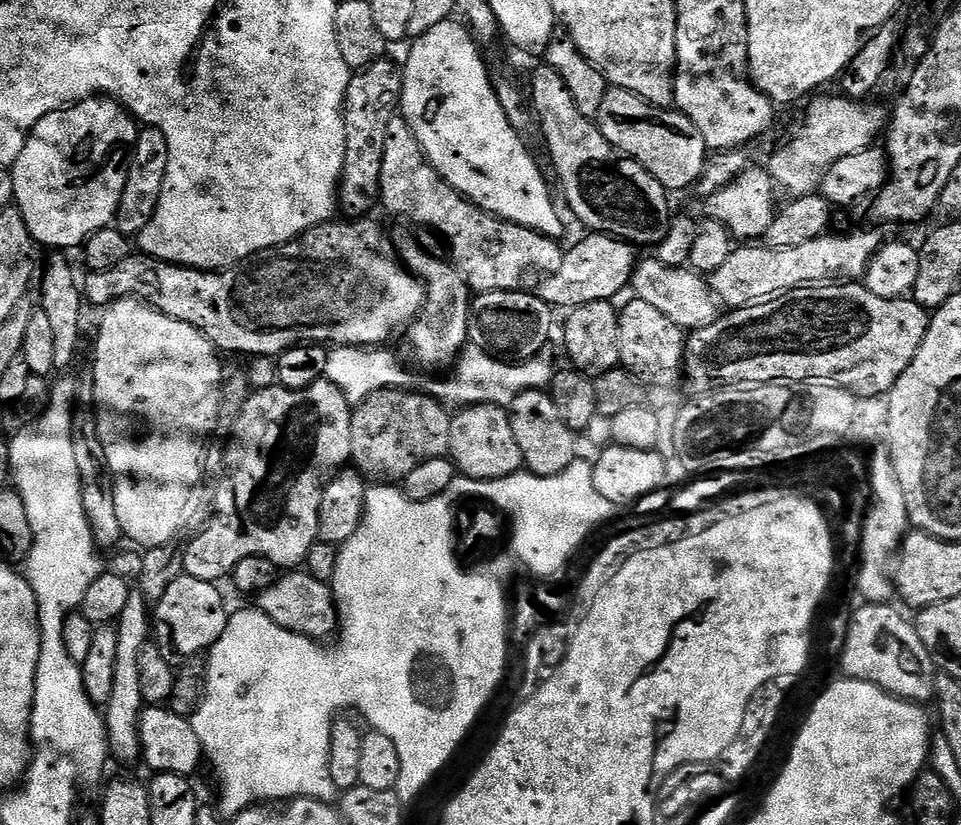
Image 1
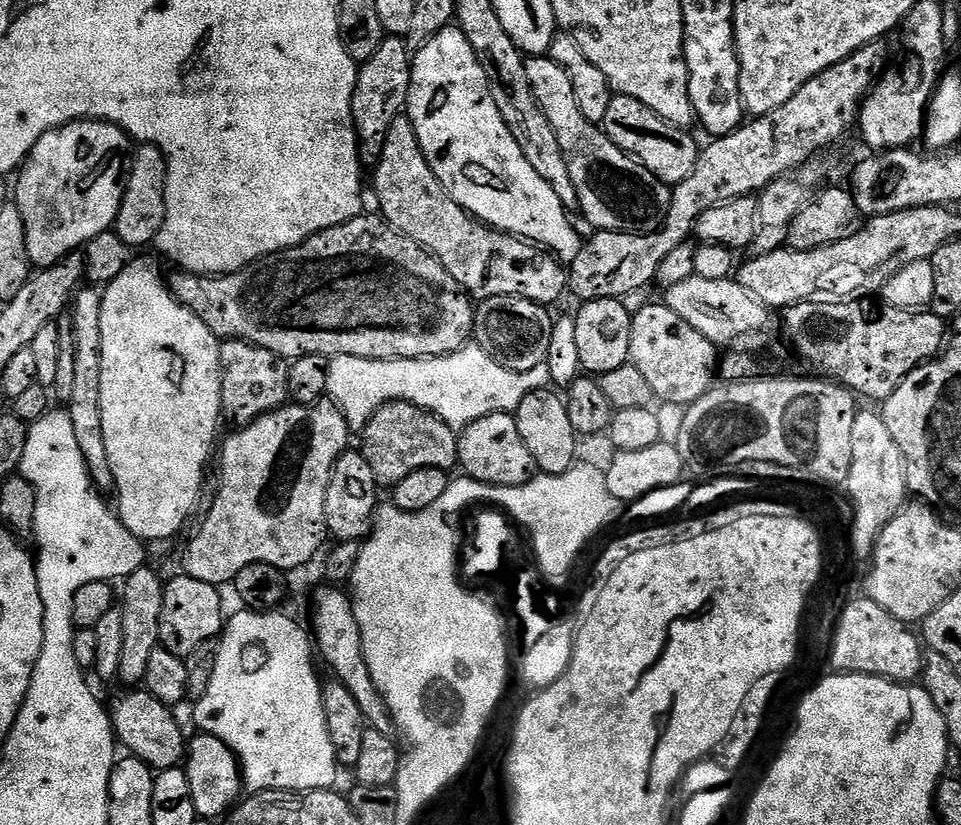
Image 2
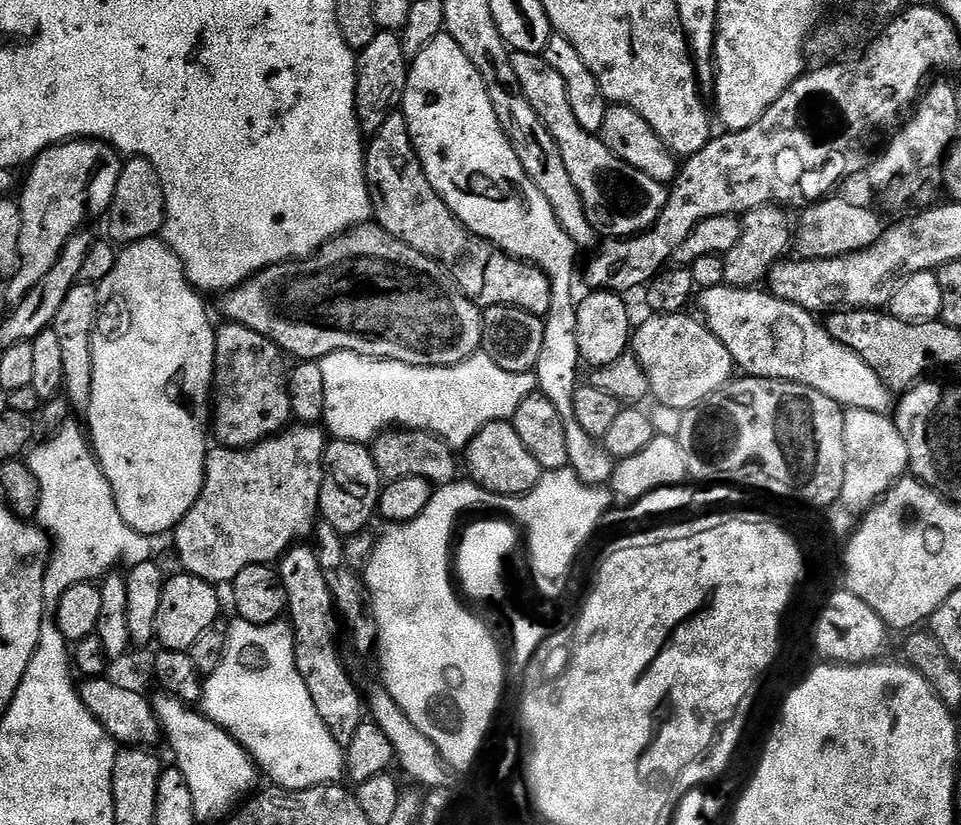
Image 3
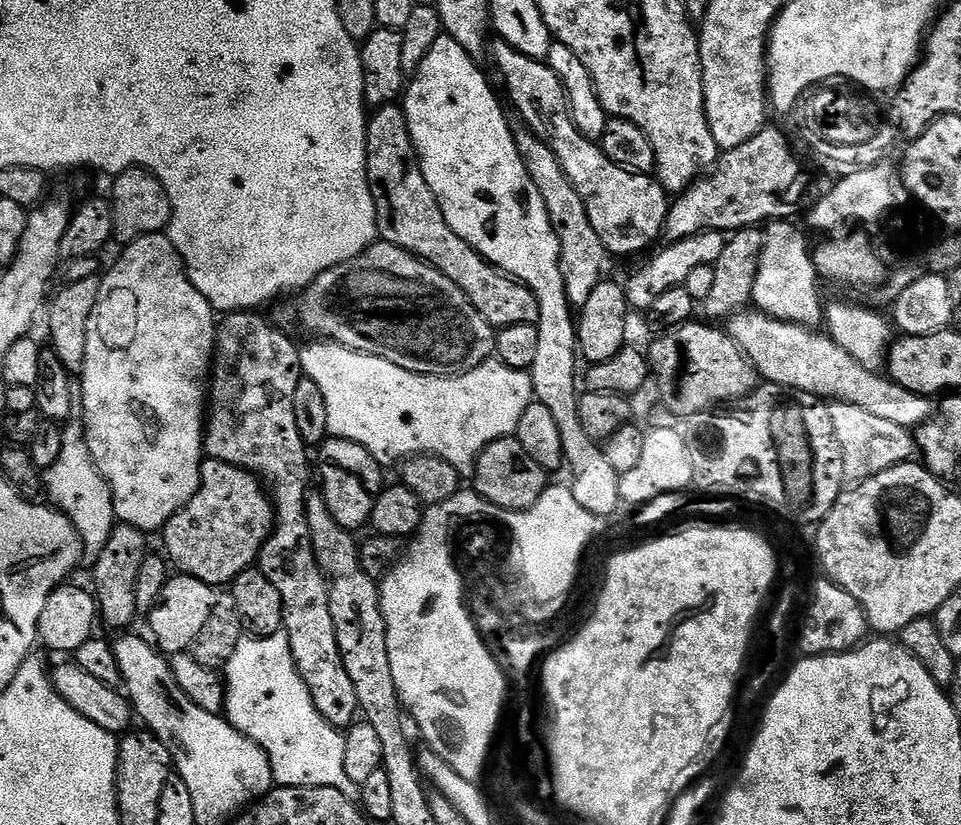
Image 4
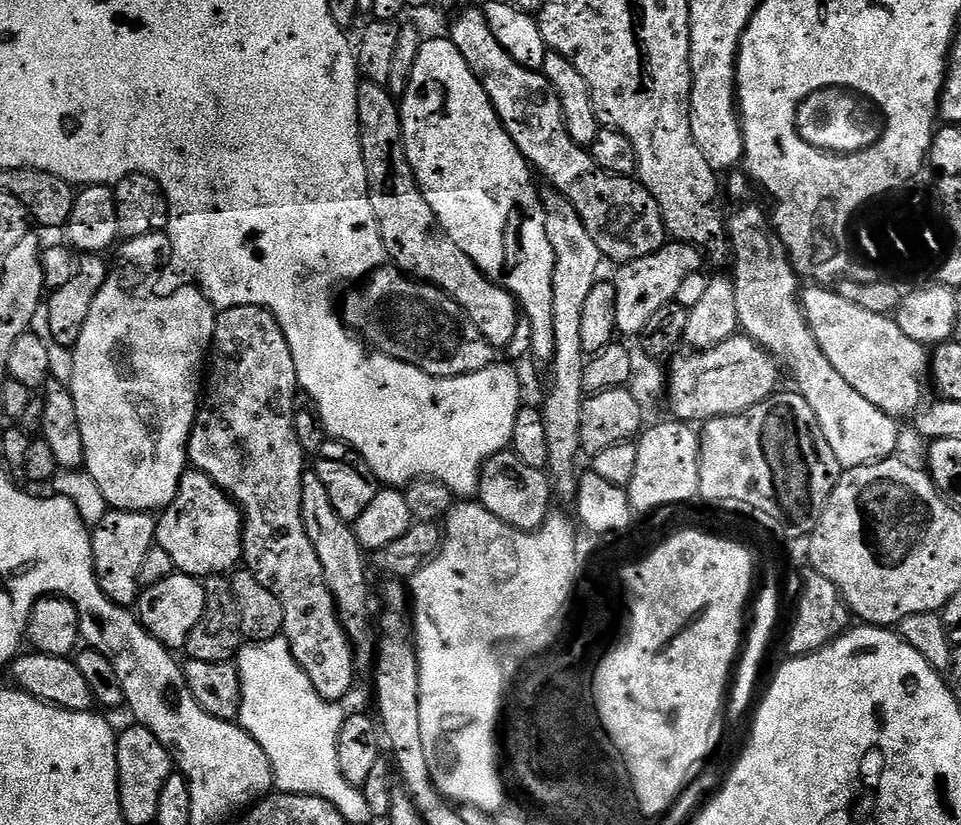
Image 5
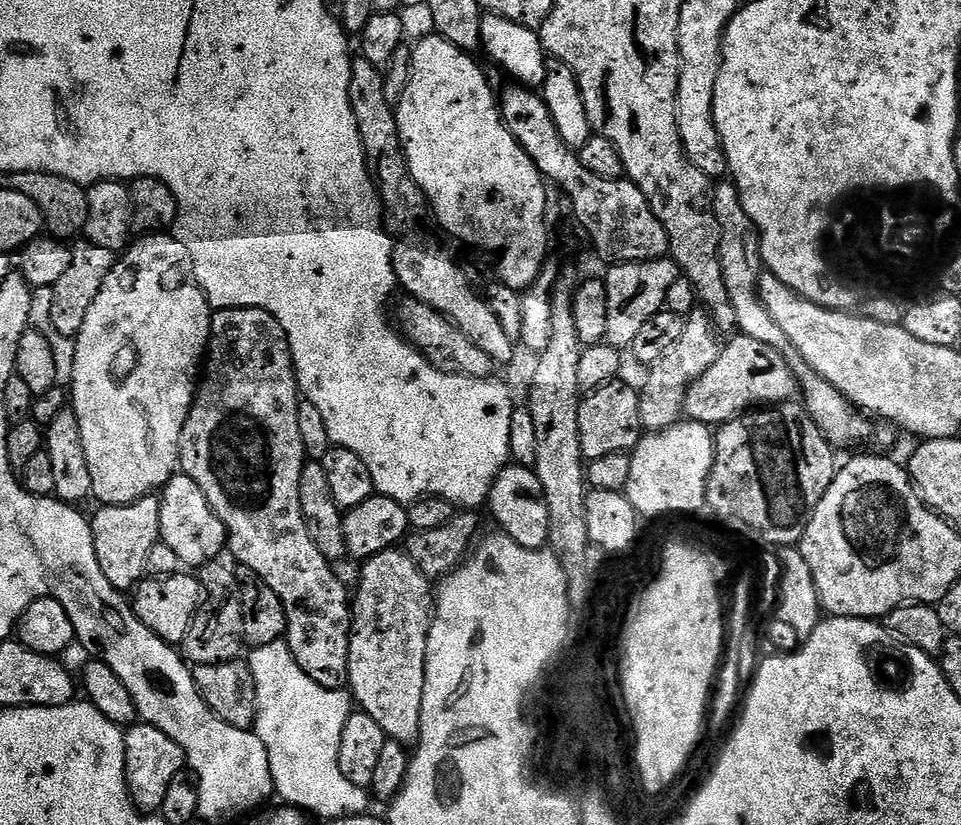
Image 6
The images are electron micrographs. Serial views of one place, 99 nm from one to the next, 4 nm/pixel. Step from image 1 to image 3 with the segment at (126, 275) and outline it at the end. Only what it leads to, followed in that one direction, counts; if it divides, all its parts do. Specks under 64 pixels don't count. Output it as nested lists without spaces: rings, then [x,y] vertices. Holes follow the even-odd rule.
[[[375,222],[360,224],[357,228],[352,228],[350,231],[334,237],[323,248],[319,248],[315,254],[308,256],[305,260],[288,260],[285,264],[275,264],[260,272],[255,272],[245,284],[227,293],[221,300],[224,300],[221,302],[220,308],[224,311],[223,319],[225,321],[241,324],[266,338],[270,338],[270,342],[277,344],[284,353],[297,361],[314,360],[319,362],[335,352],[353,352],[363,356],[372,356],[375,360],[397,360],[410,366],[430,366],[431,368],[434,366],[454,366],[458,362],[469,360],[472,356],[477,355],[484,343],[482,309],[473,300],[466,298],[464,291],[453,282],[451,276],[436,261],[431,260],[426,254],[414,250],[406,242],[394,238],[394,234],[390,234]]]

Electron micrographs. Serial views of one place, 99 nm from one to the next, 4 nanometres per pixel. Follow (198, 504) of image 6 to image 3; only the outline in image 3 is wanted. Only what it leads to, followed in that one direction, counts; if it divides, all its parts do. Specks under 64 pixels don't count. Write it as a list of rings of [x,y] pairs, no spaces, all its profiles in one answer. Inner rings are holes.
[[[293,423],[276,436],[264,440],[260,444],[254,444],[251,448],[226,448],[216,446],[208,453],[208,461],[204,467],[204,488],[200,492],[199,498],[194,502],[194,506],[182,518],[182,522],[176,525],[174,537],[176,536],[176,552],[180,555],[180,564],[185,573],[190,576],[197,576],[213,586],[227,585],[246,566],[255,564],[275,565],[280,557],[289,548],[307,541],[313,535],[314,529],[320,516],[320,491],[322,490],[322,478],[324,477],[324,449],[326,447],[326,432],[323,427],[316,424]]]

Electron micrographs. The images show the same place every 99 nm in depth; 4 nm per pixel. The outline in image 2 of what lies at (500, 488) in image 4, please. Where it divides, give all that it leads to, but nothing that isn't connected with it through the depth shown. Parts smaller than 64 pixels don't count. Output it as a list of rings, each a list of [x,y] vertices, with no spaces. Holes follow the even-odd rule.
[[[510,412],[486,414],[478,422],[470,422],[458,436],[458,468],[467,479],[483,484],[493,484],[499,488],[513,488],[530,482],[537,471],[522,434],[518,434],[518,422]]]

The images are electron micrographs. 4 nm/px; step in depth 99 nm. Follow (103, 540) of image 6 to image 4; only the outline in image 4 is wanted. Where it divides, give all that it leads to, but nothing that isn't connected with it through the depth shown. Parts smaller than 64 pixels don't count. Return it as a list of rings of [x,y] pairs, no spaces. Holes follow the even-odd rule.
[[[117,523],[112,529],[110,538],[106,538],[106,546],[95,556],[92,568],[92,584],[96,597],[98,616],[112,628],[128,630],[136,620],[136,587],[138,586],[138,570],[142,570],[148,548],[149,537],[139,532],[134,526]]]

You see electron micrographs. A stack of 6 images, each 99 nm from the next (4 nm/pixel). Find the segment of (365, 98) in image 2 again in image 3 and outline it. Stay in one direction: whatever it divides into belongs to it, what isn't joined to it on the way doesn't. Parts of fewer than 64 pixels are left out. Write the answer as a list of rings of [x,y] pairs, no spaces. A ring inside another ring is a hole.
[[[377,31],[370,46],[359,49],[356,58],[356,117],[360,131],[374,134],[403,105],[410,58],[404,53],[403,39],[395,32]]]

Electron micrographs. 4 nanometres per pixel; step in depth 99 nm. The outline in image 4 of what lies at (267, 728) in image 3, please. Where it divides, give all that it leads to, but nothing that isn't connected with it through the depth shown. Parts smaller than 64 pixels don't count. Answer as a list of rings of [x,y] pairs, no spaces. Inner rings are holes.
[[[281,630],[273,636],[245,638],[238,642],[238,650],[234,650],[234,658],[230,658],[226,669],[226,719],[267,754],[277,785],[292,788],[330,786],[352,799],[359,797],[359,785],[352,783],[346,775],[344,735],[326,722],[314,706],[309,688],[292,662],[287,632]]]

